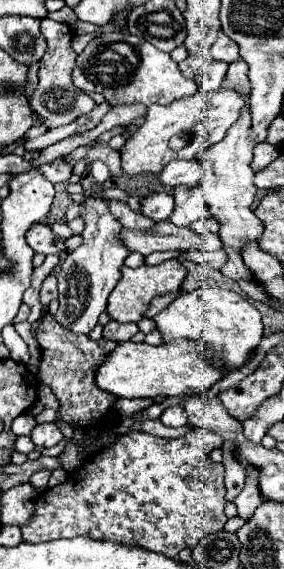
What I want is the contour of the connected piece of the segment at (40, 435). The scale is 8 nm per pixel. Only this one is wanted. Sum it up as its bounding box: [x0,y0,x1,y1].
[29,421,63,447]

